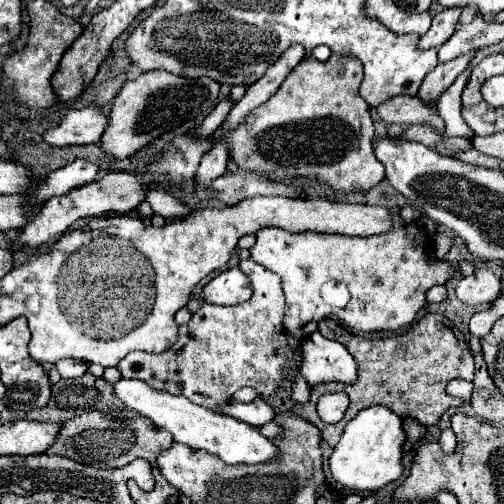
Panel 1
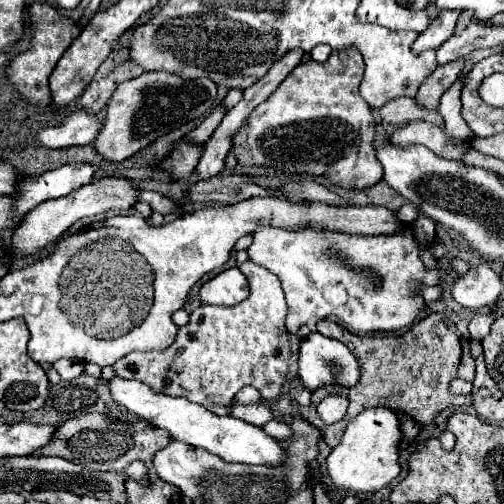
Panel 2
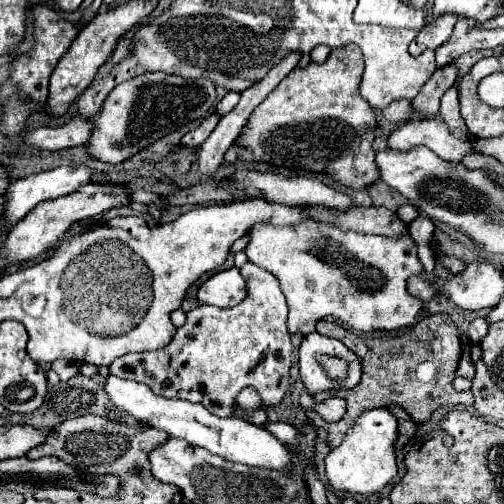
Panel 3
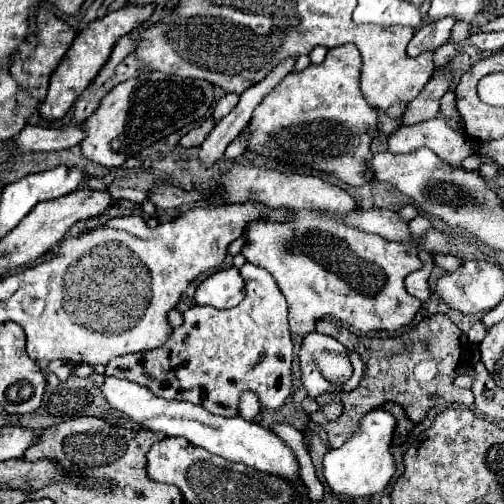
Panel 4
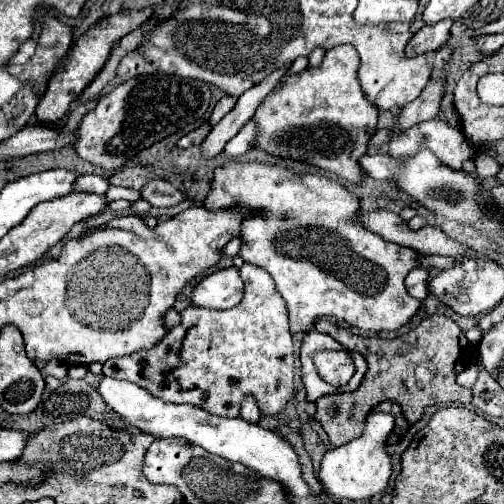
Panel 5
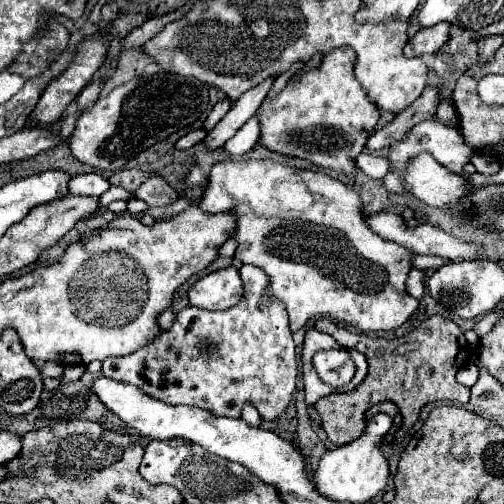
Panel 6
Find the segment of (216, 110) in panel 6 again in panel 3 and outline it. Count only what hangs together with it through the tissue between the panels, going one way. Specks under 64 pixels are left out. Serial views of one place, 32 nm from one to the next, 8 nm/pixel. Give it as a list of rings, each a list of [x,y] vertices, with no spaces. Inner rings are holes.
[[[228,92],[228,94],[220,100],[220,104],[216,106],[216,110],[220,110],[222,116],[224,116],[224,114],[228,114],[228,112],[238,104],[238,100],[240,100],[240,92]]]

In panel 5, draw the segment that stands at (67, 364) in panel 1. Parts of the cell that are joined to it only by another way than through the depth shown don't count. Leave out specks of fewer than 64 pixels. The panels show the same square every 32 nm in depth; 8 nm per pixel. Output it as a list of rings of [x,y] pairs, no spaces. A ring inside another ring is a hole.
[[[52,360],[52,362],[48,362],[46,364],[46,368],[44,368],[44,374],[48,376],[48,374],[52,374],[52,376],[56,376],[58,380],[66,380],[66,376],[68,376],[68,368],[62,364],[62,362],[58,362],[58,360]]]

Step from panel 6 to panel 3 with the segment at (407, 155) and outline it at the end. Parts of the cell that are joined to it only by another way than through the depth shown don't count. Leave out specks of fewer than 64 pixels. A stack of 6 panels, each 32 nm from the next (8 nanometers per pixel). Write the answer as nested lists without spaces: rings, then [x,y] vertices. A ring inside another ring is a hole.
[[[414,120],[396,128],[388,136],[388,146],[394,150],[410,150],[414,146],[428,146],[448,162],[460,162],[470,150],[472,142],[456,138],[442,120]]]

